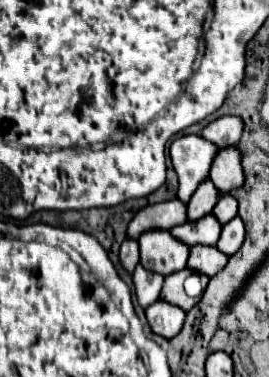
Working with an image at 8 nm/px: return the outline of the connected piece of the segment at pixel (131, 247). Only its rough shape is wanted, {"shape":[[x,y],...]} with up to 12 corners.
{"shape":[[137,240],[121,244],[119,262],[133,274],[139,264]]}

